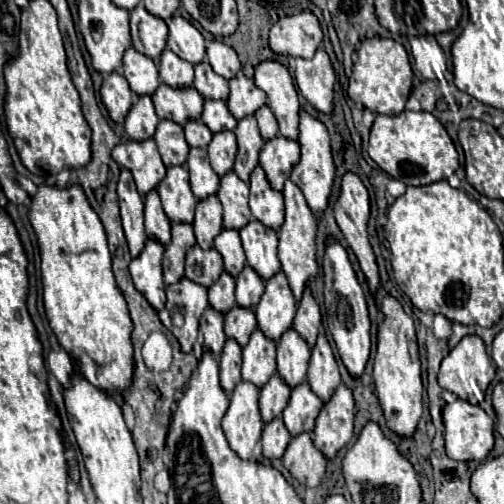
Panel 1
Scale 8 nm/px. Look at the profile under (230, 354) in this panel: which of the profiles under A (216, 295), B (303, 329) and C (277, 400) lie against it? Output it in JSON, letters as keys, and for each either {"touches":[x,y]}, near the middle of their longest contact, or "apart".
{"A":"apart","B":"apart","C":"apart"}

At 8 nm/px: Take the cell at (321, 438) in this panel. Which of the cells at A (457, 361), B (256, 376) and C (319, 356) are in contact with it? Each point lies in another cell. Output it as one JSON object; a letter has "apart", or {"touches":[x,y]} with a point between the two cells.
{"A":"apart","B":"apart","C":{"touches":[332,393]}}

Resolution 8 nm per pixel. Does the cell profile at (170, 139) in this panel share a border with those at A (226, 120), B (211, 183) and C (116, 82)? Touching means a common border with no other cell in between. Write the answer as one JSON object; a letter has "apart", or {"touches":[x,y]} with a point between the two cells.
{"A":"apart","B":{"touches":[187,155]},"C":"apart"}

